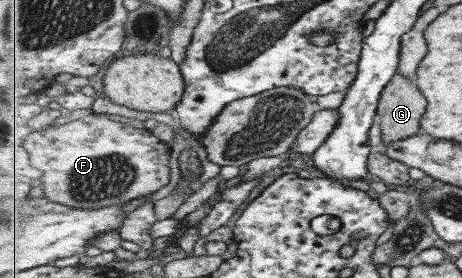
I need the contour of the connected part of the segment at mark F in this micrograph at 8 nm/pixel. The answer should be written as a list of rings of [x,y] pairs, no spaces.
[[[90,114],[78,122],[52,125],[38,132],[31,132],[24,148],[30,152],[32,164],[44,172],[42,188],[46,192],[45,198],[82,210],[106,208],[152,196],[168,186],[172,176],[168,143],[162,142],[150,130],[138,132],[137,124],[130,126],[130,121],[118,122],[117,117],[105,114]]]

